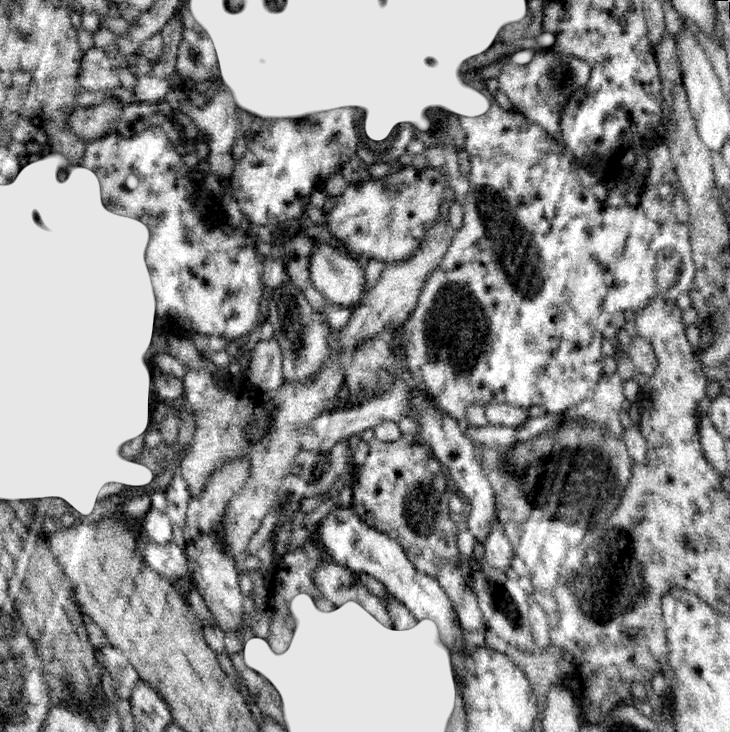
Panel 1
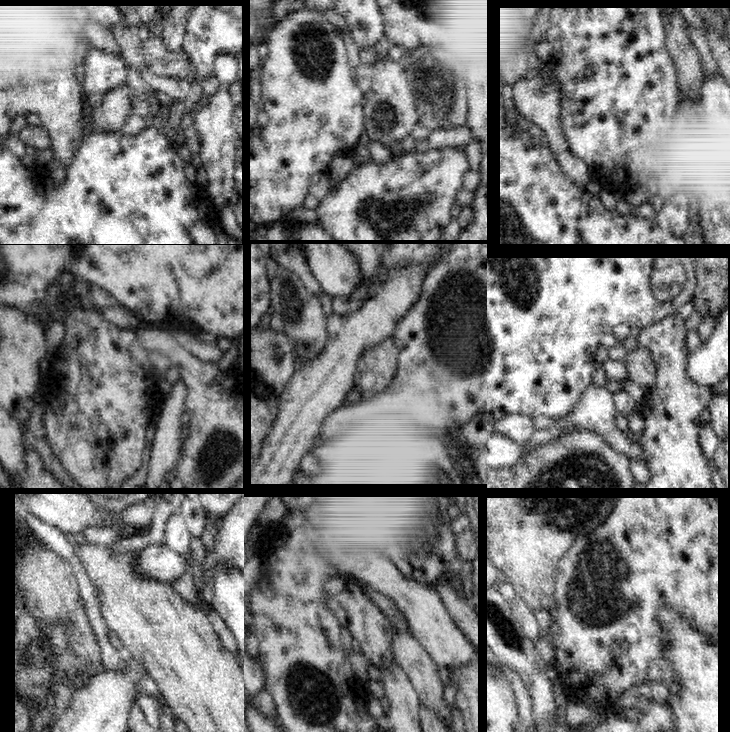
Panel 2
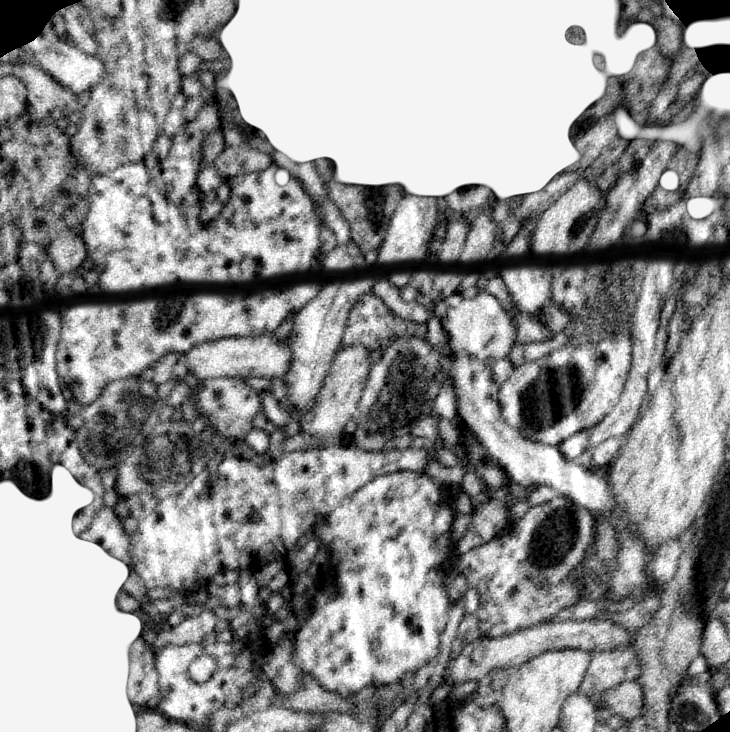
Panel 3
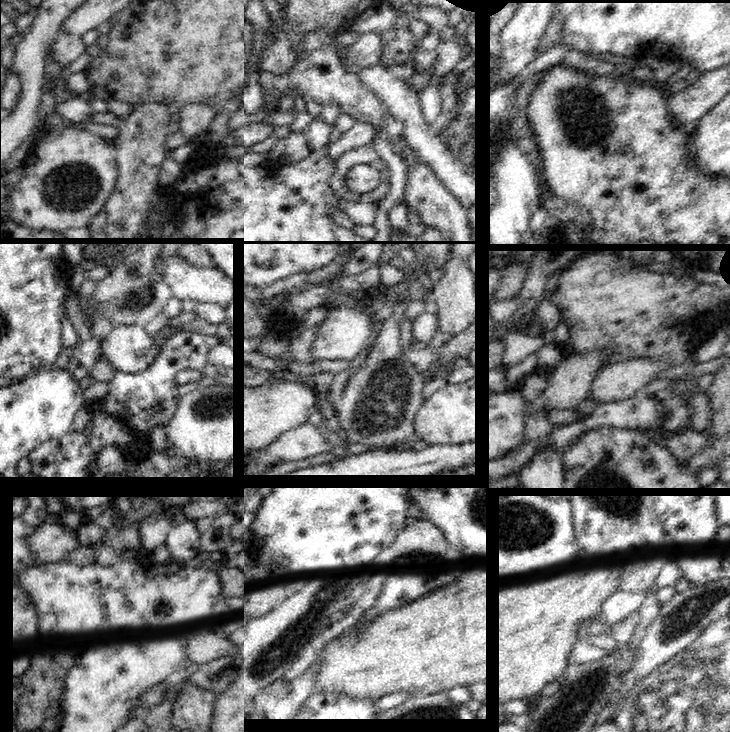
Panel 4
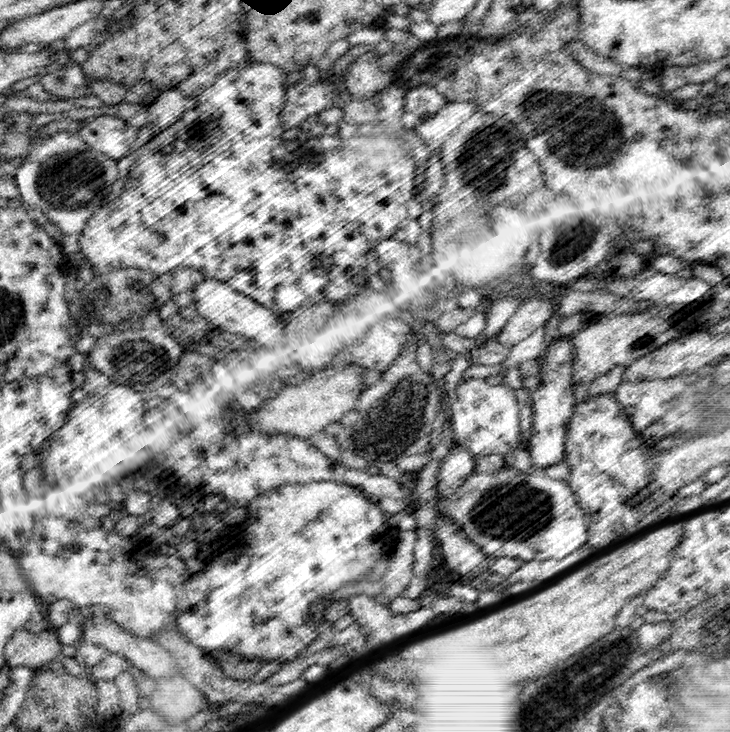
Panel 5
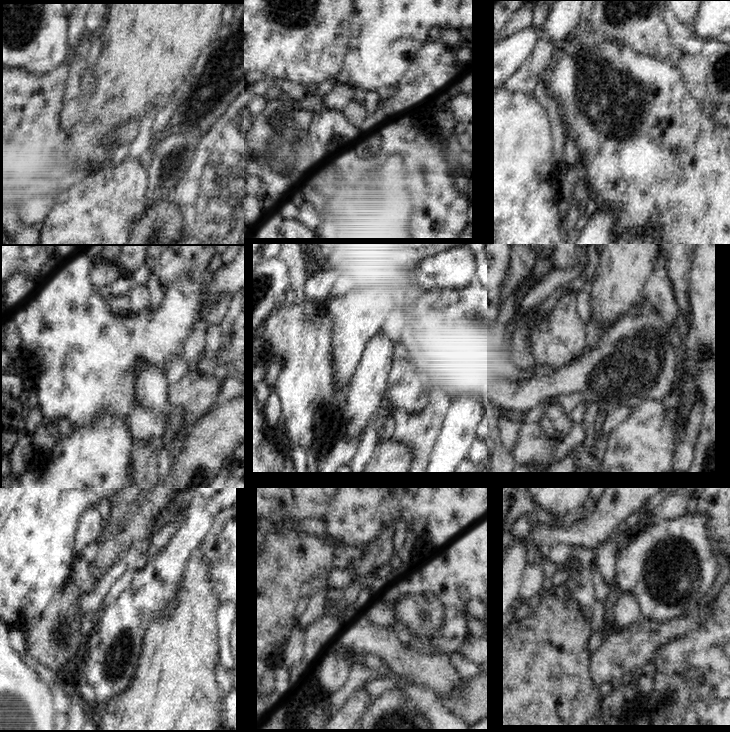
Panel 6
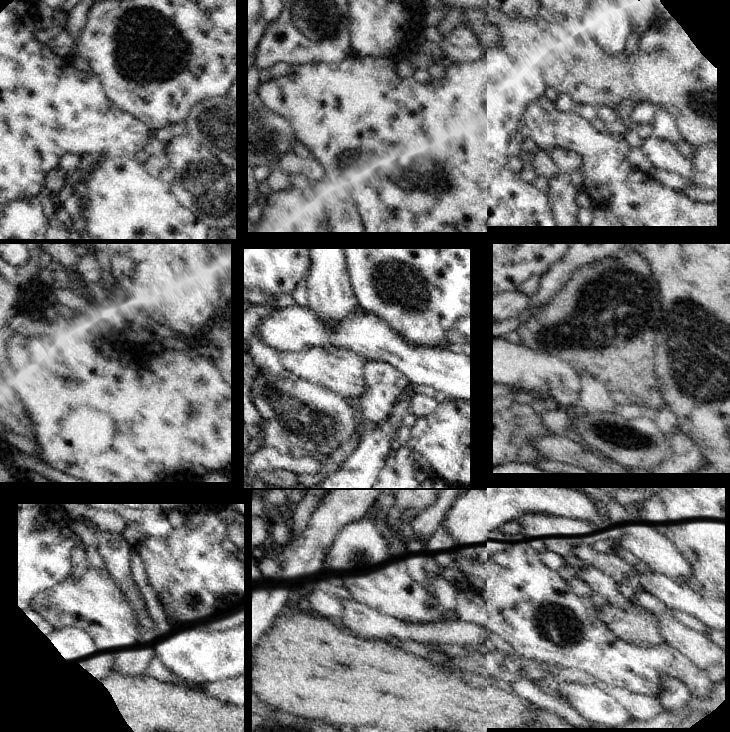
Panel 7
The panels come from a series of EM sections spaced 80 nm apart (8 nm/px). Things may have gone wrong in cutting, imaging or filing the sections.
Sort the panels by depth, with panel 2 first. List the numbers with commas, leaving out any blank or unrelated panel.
2, 1, 7, 3, 5, 6, 4

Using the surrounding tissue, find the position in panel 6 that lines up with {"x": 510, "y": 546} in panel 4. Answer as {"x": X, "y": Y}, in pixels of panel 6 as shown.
{"x": 25, "y": 721}

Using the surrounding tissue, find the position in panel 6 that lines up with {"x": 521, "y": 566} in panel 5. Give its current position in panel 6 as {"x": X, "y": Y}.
{"x": 70, "y": 15}

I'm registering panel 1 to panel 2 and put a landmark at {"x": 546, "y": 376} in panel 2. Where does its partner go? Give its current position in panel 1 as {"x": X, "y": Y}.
{"x": 548, "y": 362}

